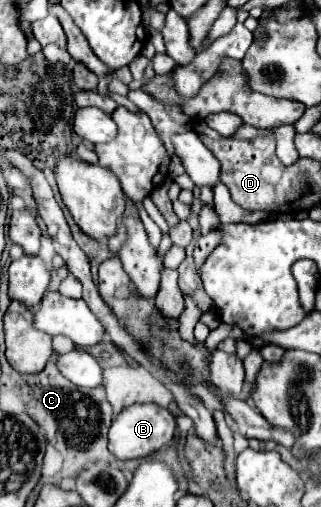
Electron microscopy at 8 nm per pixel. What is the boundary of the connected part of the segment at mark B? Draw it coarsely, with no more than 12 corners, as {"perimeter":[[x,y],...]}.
{"perimeter":[[156,403],[122,409],[108,449],[140,459],[170,443],[174,417]]}

